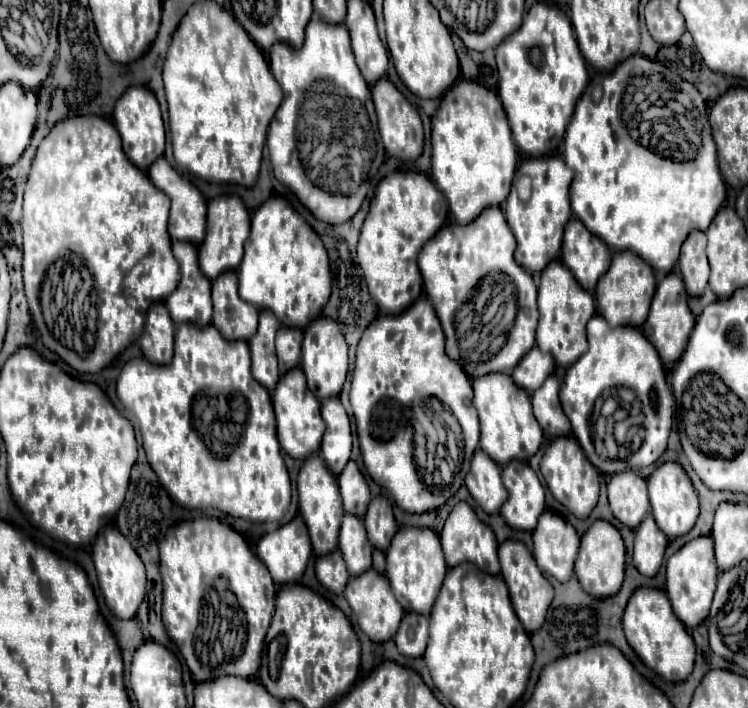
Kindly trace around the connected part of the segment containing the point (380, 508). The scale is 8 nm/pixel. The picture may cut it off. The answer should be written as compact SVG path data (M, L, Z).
M375 496L365 514L365 528L371 544L379 550L387 550L391 544L391 536L397 532L397 520L393 516L393 508L387 496Z

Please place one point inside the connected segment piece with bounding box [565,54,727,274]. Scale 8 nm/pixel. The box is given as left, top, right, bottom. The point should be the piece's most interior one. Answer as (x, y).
(633, 199)

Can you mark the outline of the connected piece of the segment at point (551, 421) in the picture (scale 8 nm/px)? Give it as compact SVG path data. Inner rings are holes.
M551 374L543 382L543 386L531 394L533 414L549 438L571 434L571 424L559 400L559 388L561 388L561 378L557 374Z

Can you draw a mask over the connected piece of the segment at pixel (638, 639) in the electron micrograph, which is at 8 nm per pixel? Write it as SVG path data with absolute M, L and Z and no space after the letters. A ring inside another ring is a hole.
M637 588L627 602L623 630L637 656L665 680L683 682L691 674L695 662L695 642L685 624L675 616L665 590Z

